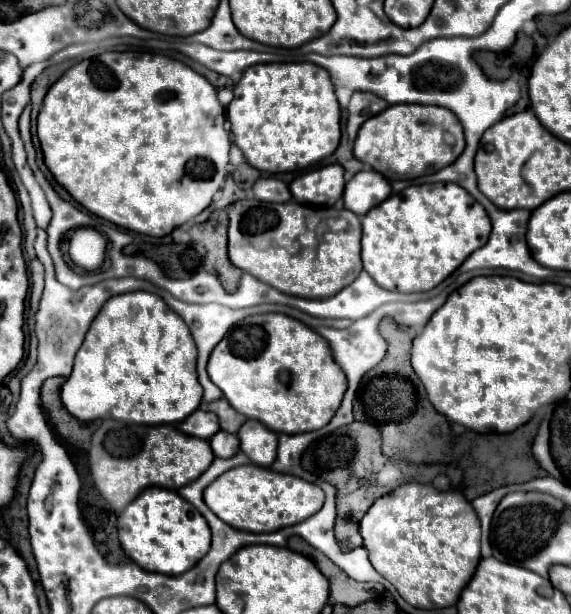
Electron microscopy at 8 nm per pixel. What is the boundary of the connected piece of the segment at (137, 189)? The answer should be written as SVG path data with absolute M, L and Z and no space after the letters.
M110 51L72 65L48 89L38 113L38 139L54 179L90 213L124 229L164 237L200 215L222 187L230 151L224 121L214 87L184 63L158 53Z

